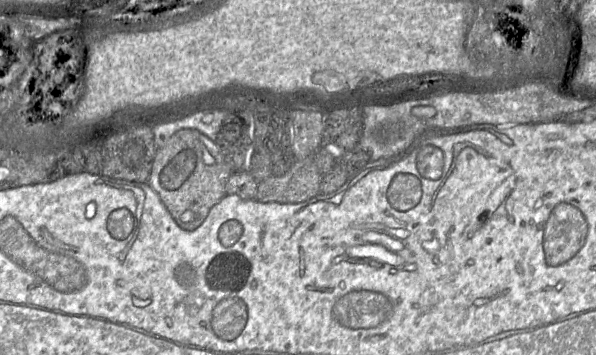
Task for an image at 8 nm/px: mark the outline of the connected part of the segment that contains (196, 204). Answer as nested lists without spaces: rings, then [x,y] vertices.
[[[181,129],[170,137],[166,145],[158,148],[148,184],[158,194],[177,225],[188,231],[199,228],[210,210],[226,196],[225,186],[232,172],[216,142],[195,129]]]

